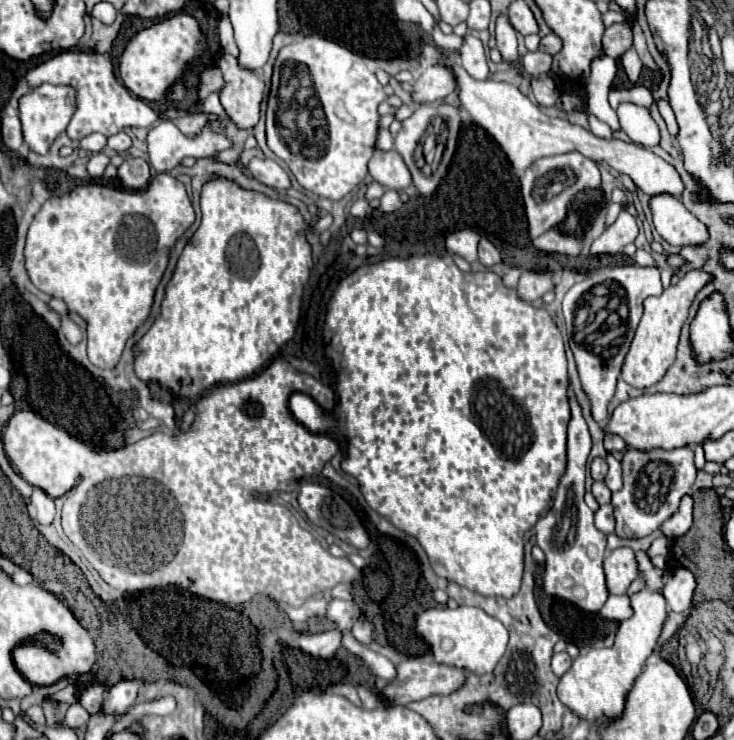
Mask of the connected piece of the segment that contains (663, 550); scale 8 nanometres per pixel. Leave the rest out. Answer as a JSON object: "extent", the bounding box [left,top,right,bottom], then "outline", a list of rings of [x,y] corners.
{"extent":[647,537,669,559],"outline":[[[665,537],[657,538],[647,550],[650,559],[657,555],[666,555],[669,551],[669,543]]]}

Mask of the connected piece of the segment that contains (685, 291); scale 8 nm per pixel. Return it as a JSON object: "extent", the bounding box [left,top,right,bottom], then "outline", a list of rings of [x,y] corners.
{"extent":[621,271,709,389],"outline":[[[689,271],[683,279],[679,279],[677,285],[667,287],[659,297],[647,297],[645,299],[645,311],[643,317],[639,321],[639,327],[635,331],[635,337],[631,341],[629,353],[625,357],[623,363],[623,371],[621,377],[637,387],[637,389],[645,389],[655,385],[657,381],[661,381],[661,377],[665,375],[665,371],[673,365],[675,361],[675,351],[677,351],[677,343],[679,343],[679,333],[681,327],[687,319],[691,301],[695,297],[695,293],[709,281],[709,275],[703,271]]]}

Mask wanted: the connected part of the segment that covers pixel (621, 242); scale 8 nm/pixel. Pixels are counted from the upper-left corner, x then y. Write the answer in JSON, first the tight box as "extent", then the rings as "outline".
{"extent":[591,211,639,255],"outline":[[[621,211],[617,221],[613,225],[609,225],[599,239],[593,241],[591,253],[593,255],[601,255],[601,253],[615,255],[615,253],[621,253],[627,243],[635,241],[637,231],[639,229],[637,229],[635,217],[631,213],[627,213],[627,211]]]}

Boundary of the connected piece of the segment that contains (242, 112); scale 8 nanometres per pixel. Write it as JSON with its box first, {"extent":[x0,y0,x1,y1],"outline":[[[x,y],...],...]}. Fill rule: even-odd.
{"extent":[219,53,265,129],"outline":[[[225,53],[219,59],[219,67],[225,77],[225,89],[221,91],[221,105],[225,107],[225,111],[229,113],[229,117],[237,127],[241,129],[255,127],[259,121],[265,91],[263,79],[257,73],[239,67],[239,61],[229,53]]]}

